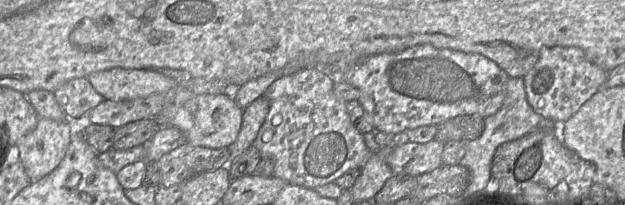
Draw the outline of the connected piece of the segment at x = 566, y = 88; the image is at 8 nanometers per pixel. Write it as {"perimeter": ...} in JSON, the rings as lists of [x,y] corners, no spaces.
{"perimeter":[[[543,47],[537,62],[523,77],[526,98],[537,114],[556,124],[562,124],[603,87],[608,73],[589,61],[584,51],[578,47]]]}

